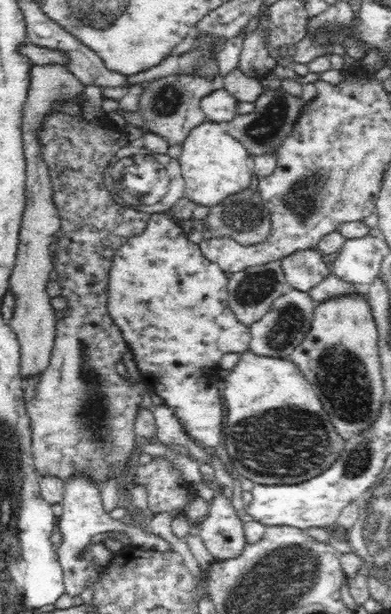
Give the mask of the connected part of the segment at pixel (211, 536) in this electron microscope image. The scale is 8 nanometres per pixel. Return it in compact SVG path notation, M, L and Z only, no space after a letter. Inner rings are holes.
M215 492L208 518L201 523L199 536L216 561L240 556L247 544L244 523L235 510L227 496Z

